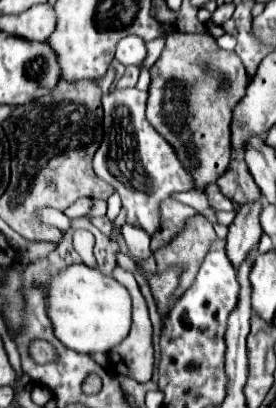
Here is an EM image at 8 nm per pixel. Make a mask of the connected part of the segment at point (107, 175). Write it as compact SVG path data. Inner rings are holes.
M136 88L114 90L102 96L104 106L104 140L94 154L94 172L106 180L122 198L126 208L126 220L134 226L144 228L148 234L158 230L158 206L172 192L192 188L192 178L182 170L170 144L150 126L144 116L146 92Z

